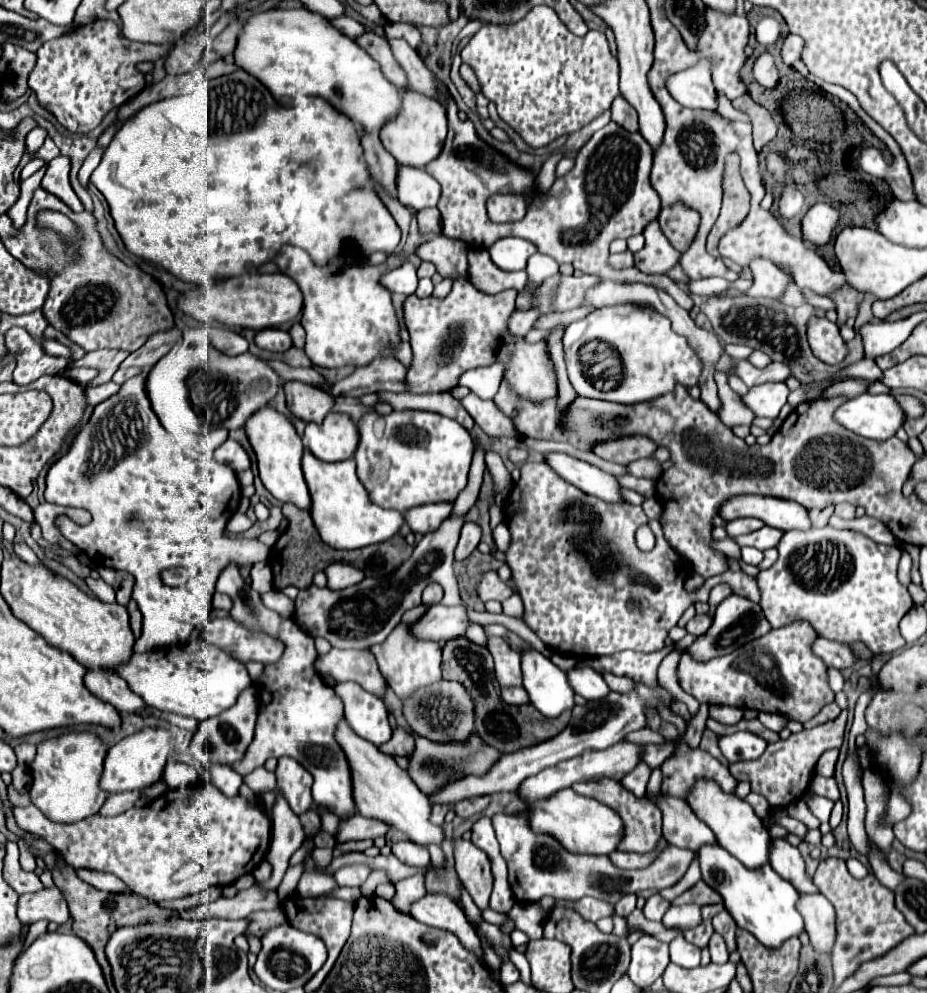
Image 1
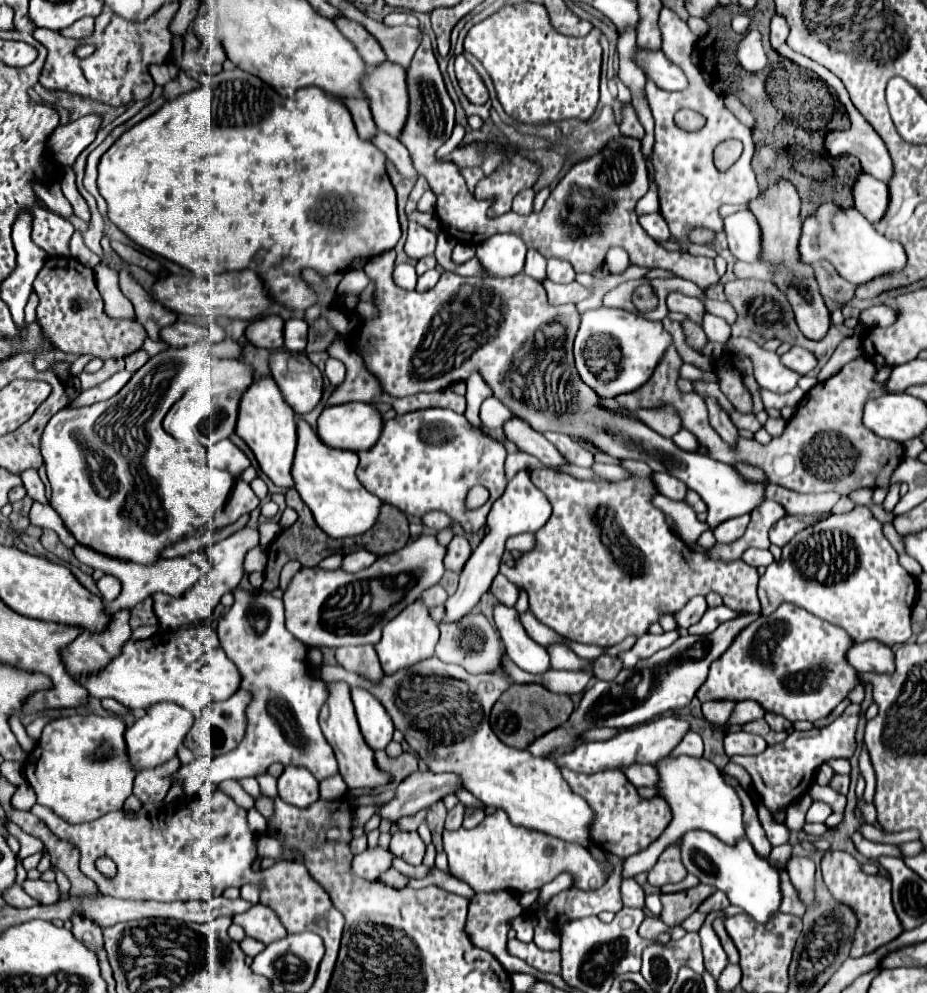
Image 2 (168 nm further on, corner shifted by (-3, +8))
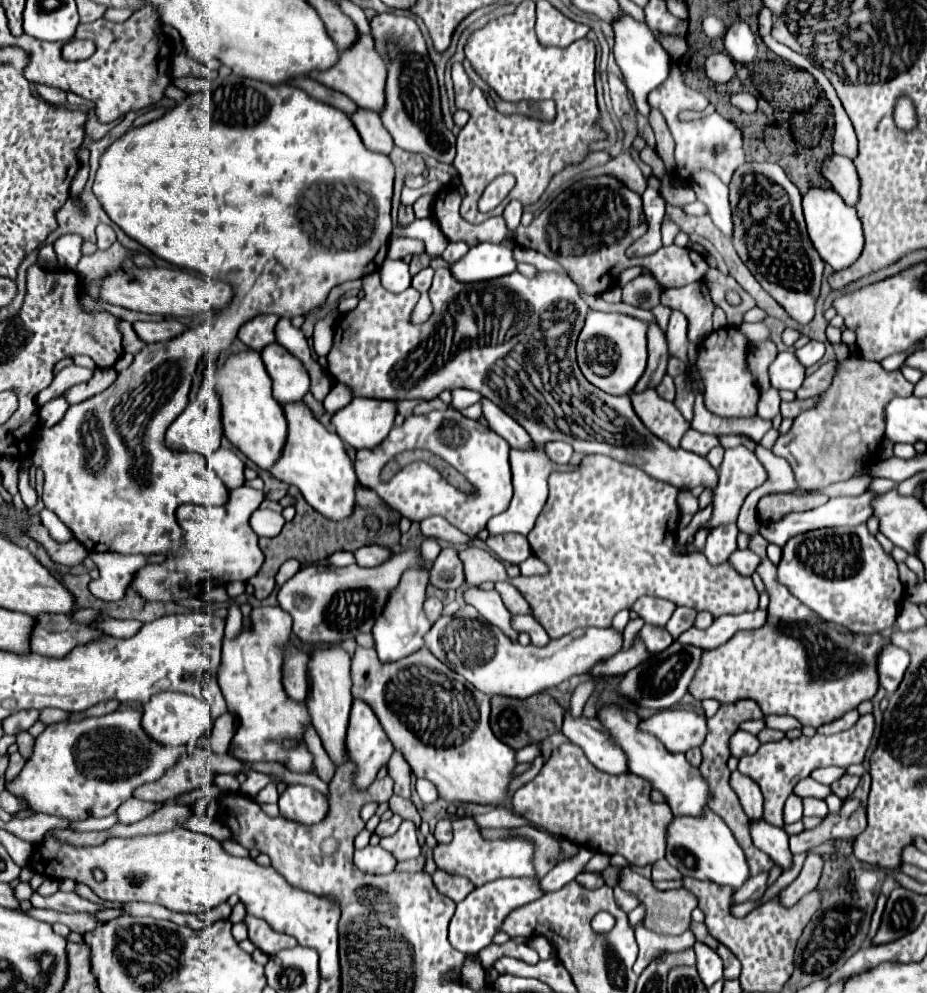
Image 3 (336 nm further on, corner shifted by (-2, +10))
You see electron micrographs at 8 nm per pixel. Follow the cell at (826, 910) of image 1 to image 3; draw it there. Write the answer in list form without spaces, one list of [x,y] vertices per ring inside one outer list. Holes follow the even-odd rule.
[[[760,820],[760,822],[752,822],[750,830],[752,830],[752,842],[762,852],[766,852],[776,866],[780,866],[782,870],[792,868],[792,852],[788,848],[788,834],[782,828],[776,828]]]

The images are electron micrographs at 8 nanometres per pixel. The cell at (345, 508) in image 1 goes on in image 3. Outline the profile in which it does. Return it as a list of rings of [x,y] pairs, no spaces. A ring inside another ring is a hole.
[[[304,402],[284,406],[288,420],[288,440],[282,450],[282,458],[272,466],[270,474],[286,484],[294,484],[304,500],[328,520],[346,520],[356,508],[358,478],[344,442],[328,432],[310,412]]]

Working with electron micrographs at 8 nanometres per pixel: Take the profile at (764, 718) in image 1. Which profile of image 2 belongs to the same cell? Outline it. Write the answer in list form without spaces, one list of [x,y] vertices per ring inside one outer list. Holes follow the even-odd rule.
[[[765,714],[765,720],[767,720],[767,724],[771,726],[771,730],[775,730],[775,732],[781,732],[781,730],[789,730],[793,724],[787,720],[787,718],[783,718],[783,716],[777,716],[777,714]]]

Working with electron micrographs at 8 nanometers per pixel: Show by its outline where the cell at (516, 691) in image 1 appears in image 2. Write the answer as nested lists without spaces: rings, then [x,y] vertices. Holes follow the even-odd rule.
[[[431,656],[405,670],[397,670],[391,676],[383,676],[379,682],[371,682],[371,680],[363,678],[361,674],[347,672],[341,666],[321,666],[321,678],[325,682],[343,680],[351,688],[365,688],[367,692],[371,692],[383,704],[387,714],[391,716],[393,726],[403,732],[409,748],[419,758],[425,760],[427,770],[431,770],[433,774],[441,774],[441,772],[457,774],[461,780],[461,788],[469,790],[477,800],[483,802],[483,806],[493,806],[493,808],[505,810],[509,820],[517,826],[543,830],[545,834],[553,834],[555,838],[563,838],[567,842],[577,842],[581,846],[591,844],[587,826],[593,820],[593,810],[589,810],[589,804],[581,796],[577,796],[569,790],[569,786],[561,778],[561,772],[555,766],[555,762],[547,760],[547,758],[535,758],[527,750],[513,750],[513,748],[505,746],[493,734],[493,730],[489,726],[489,714],[491,714],[491,708],[497,702],[499,694],[509,688],[509,682],[505,676],[469,674],[461,666],[445,664],[439,658]]]

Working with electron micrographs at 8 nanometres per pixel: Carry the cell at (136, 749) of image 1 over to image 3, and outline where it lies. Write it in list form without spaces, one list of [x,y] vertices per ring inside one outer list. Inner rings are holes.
[[[160,692],[150,698],[150,702],[144,706],[142,714],[142,728],[152,740],[164,746],[184,746],[196,742],[206,728],[212,724],[210,720],[210,710],[204,700],[198,700],[188,694],[180,692]]]

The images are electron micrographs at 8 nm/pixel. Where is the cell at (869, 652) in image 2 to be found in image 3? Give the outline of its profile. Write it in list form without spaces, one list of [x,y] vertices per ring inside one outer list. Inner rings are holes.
[[[888,644],[880,650],[878,656],[878,676],[880,676],[880,686],[886,688],[888,694],[892,694],[898,684],[902,682],[902,676],[908,668],[910,656],[902,648],[896,648],[894,644]]]

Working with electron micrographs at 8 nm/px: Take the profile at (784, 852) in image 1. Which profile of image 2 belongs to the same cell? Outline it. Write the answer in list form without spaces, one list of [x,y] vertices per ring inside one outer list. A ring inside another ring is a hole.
[[[753,794],[753,800],[755,800],[755,806],[757,806],[757,814],[759,814],[759,822],[771,842],[771,846],[781,846],[781,844],[787,844],[789,842],[789,830],[777,822],[773,818],[773,814],[765,808],[765,804],[761,802],[761,798],[757,794]]]

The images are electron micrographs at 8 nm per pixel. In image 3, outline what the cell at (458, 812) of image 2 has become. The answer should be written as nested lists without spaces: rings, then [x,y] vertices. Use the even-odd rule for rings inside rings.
[[[442,818],[434,830],[434,838],[438,842],[450,842],[452,840],[452,820],[450,818]]]

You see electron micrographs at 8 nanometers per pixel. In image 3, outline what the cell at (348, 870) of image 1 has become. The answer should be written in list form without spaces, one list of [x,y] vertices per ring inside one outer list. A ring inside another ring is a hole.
[[[366,846],[354,852],[354,864],[370,874],[388,874],[394,870],[396,860],[380,846]]]

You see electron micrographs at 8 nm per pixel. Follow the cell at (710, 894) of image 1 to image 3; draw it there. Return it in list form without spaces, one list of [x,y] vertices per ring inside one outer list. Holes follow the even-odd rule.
[[[624,868],[622,870],[622,876],[620,876],[620,888],[636,894],[640,898],[640,902],[646,906],[646,918],[644,918],[644,926],[654,930],[654,932],[660,932],[660,934],[682,934],[690,928],[690,914],[692,910],[698,906],[696,904],[696,896],[692,896],[692,892],[688,892],[686,888],[680,888],[680,890],[668,890],[668,892],[662,892],[662,890],[656,890],[652,886],[652,880],[632,872],[630,868]]]

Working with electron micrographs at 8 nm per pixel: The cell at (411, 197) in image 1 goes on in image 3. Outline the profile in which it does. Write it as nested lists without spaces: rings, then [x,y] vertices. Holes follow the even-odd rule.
[[[358,108],[358,112],[354,116],[350,116],[350,120],[354,122],[354,126],[356,126],[366,148],[382,152],[382,154],[392,152],[394,140],[388,134],[388,130],[384,128],[384,124],[376,112],[368,112],[368,110]]]

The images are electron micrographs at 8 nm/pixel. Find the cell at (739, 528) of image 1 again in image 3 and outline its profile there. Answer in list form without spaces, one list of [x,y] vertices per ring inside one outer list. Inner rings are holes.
[[[732,522],[732,524],[726,524],[726,526],[714,528],[708,534],[708,540],[706,540],[706,546],[704,546],[704,556],[708,556],[710,564],[720,564],[720,562],[730,558],[730,554],[738,548],[736,546],[738,532],[740,530],[738,530],[736,522]]]

